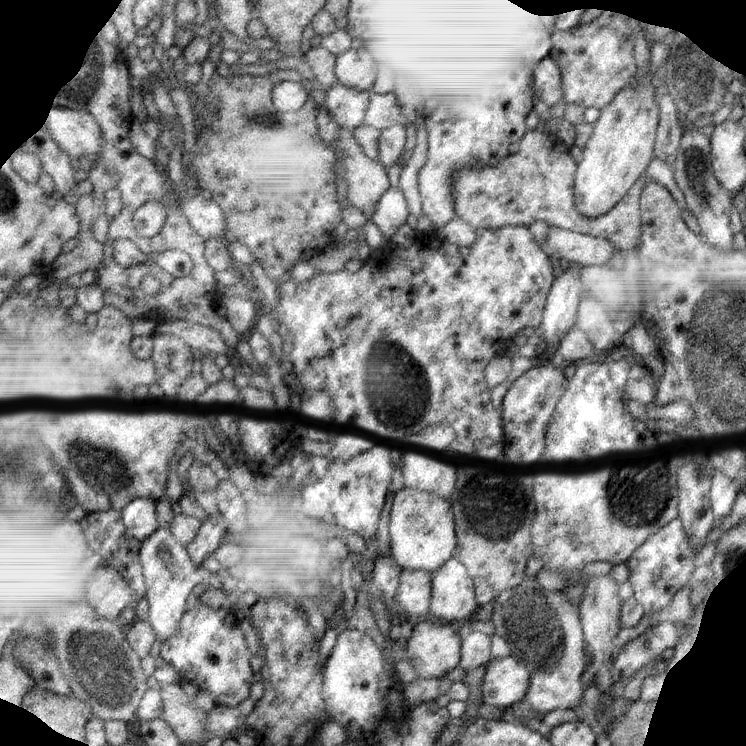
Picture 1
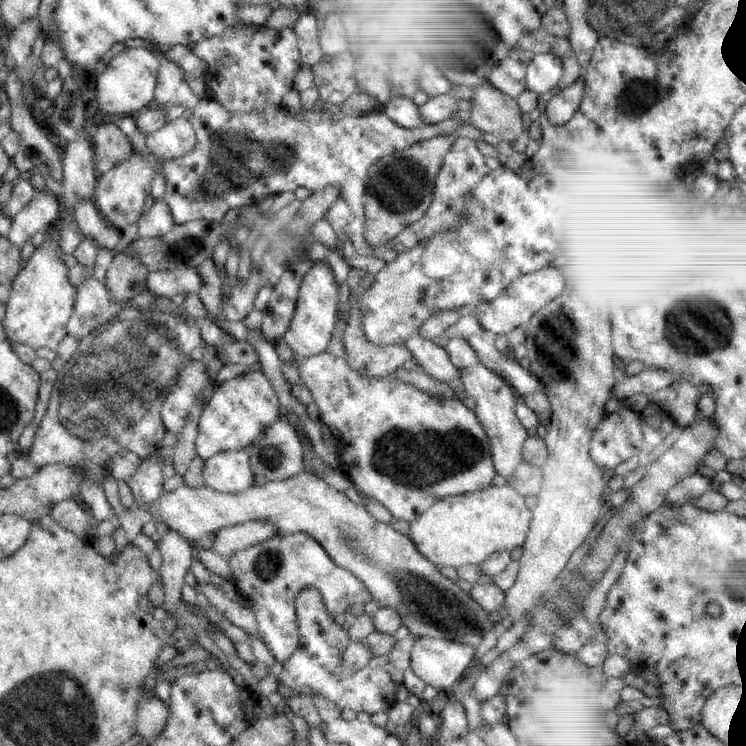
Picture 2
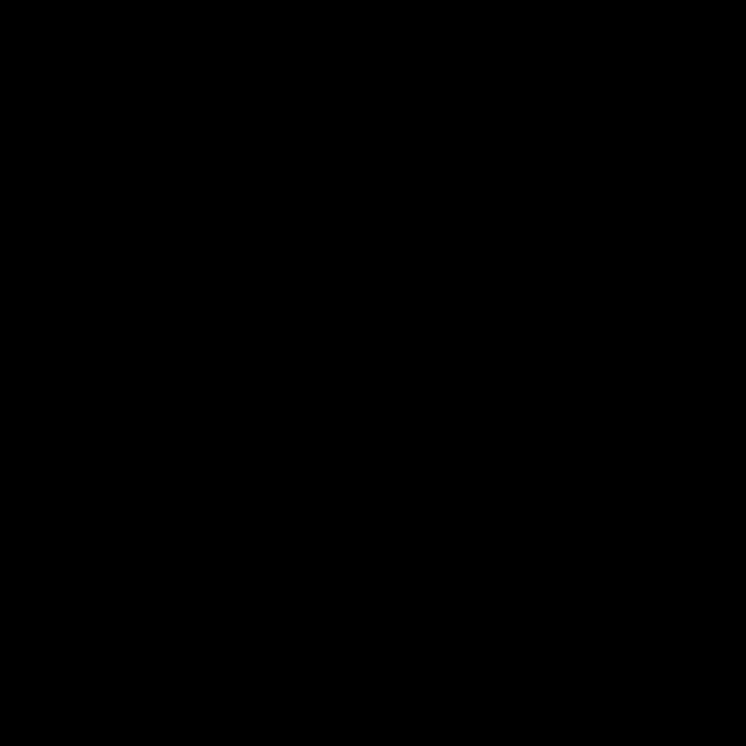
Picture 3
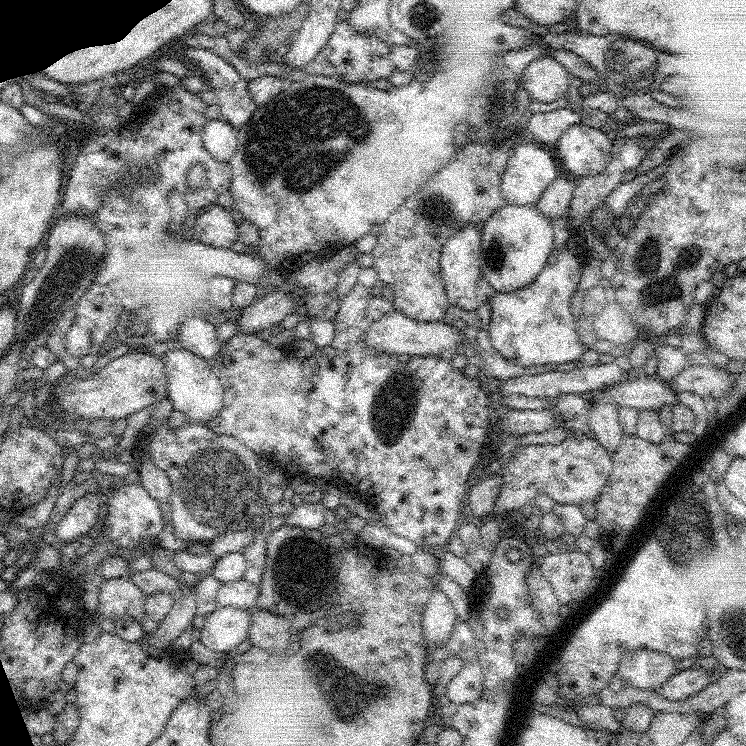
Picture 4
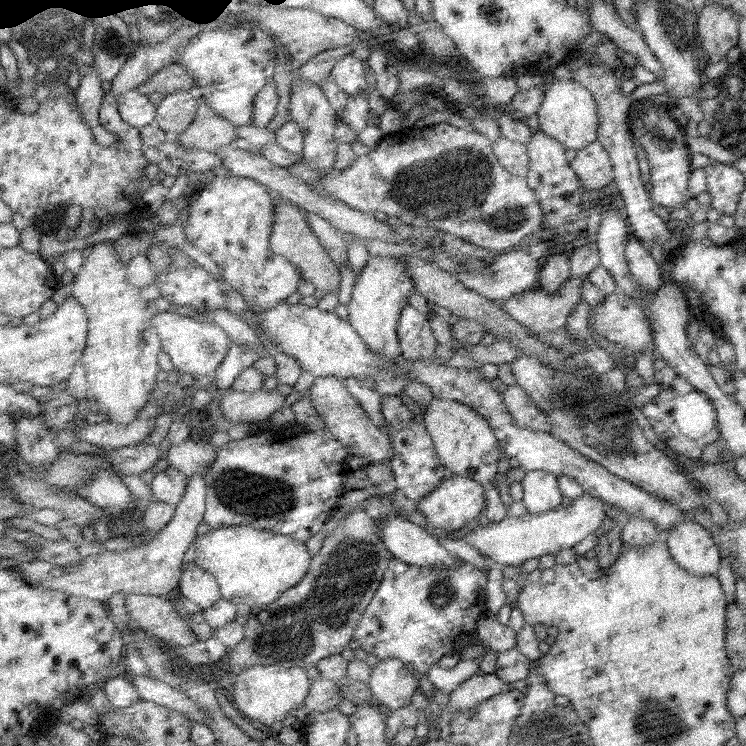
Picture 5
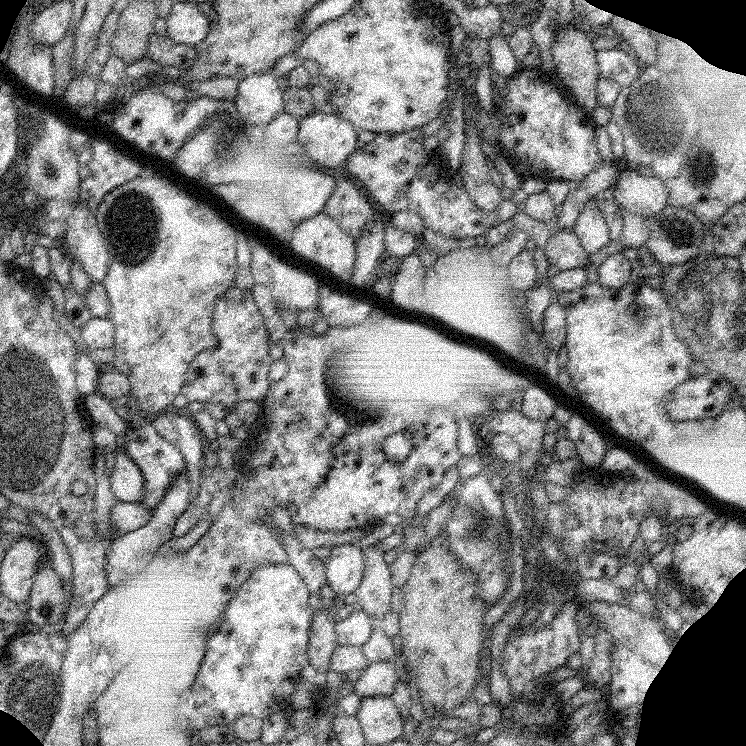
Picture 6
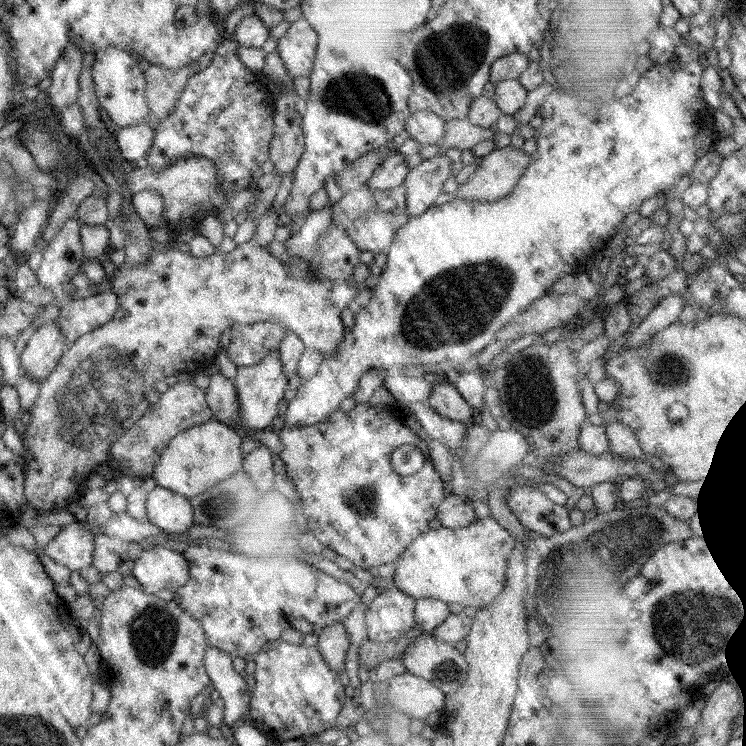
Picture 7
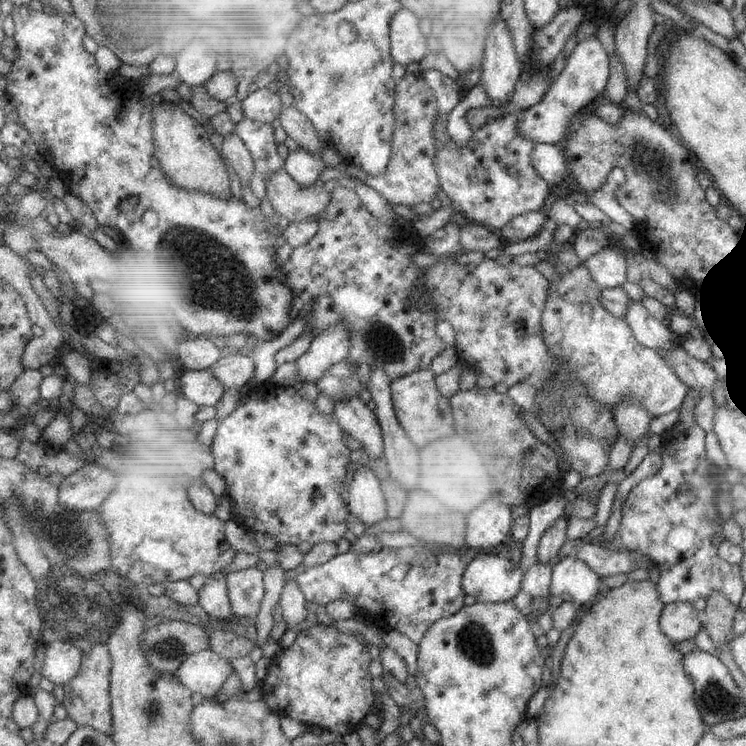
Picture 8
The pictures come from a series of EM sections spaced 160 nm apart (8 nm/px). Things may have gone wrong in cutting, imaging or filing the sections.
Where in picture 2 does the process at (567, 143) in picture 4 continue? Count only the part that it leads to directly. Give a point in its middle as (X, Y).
(245, 535)

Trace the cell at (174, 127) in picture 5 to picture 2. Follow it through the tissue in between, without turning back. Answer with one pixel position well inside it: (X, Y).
(507, 77)

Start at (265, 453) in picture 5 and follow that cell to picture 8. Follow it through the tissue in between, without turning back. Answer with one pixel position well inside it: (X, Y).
(285, 464)

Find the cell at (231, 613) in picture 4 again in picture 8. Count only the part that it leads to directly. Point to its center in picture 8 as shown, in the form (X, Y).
(196, 65)

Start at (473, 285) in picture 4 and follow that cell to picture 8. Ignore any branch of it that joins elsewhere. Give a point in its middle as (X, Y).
(426, 416)

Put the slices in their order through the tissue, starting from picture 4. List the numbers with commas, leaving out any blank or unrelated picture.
4, 1, 6, 8, 7, 2, 5

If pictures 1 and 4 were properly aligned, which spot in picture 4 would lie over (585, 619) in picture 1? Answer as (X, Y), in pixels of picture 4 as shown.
(442, 70)

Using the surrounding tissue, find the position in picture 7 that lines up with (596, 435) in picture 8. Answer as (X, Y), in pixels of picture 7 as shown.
(64, 411)

